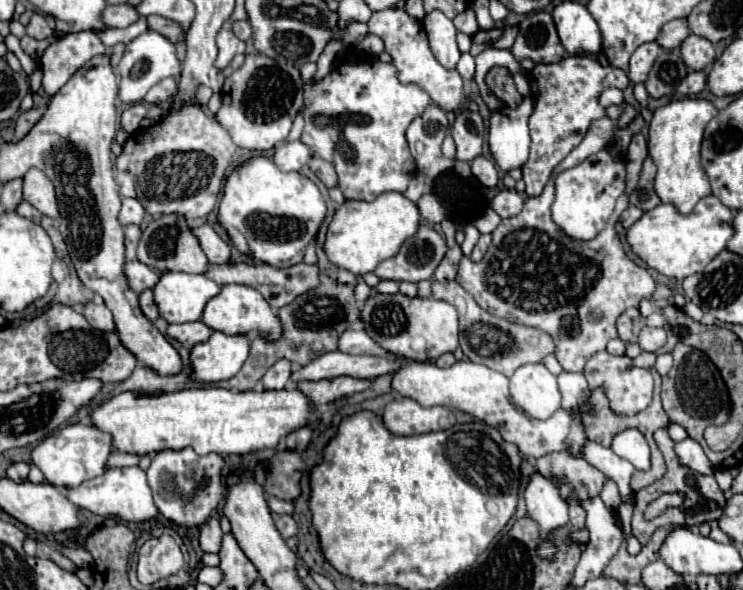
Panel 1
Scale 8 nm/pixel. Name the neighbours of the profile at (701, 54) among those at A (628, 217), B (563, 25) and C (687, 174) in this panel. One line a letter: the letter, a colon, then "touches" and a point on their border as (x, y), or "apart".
A: apart
B: apart
C: apart

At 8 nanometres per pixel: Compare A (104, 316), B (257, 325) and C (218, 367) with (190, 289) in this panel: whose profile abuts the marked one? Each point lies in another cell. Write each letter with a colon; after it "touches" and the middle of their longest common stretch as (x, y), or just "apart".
A: apart
B: touches (208, 300)
C: apart

